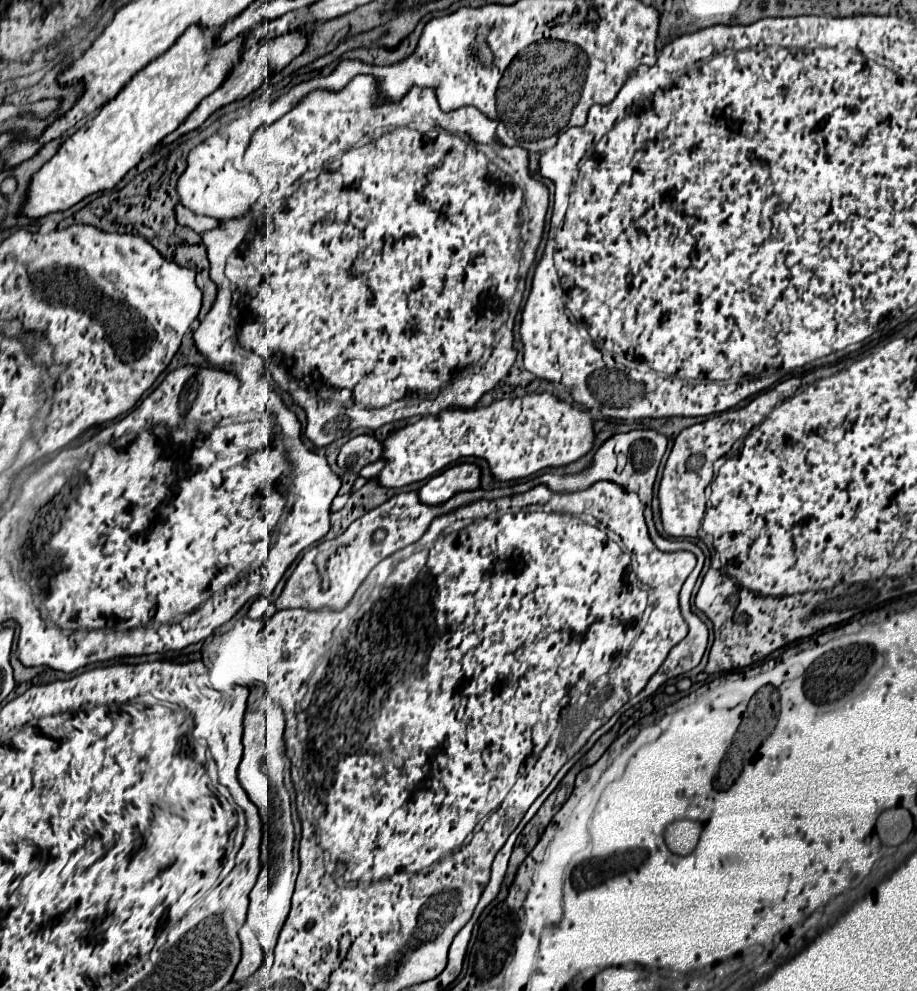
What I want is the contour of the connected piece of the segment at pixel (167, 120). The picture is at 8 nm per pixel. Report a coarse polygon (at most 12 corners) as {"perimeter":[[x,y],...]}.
{"perimeter":[[189,26],[33,176],[39,218],[115,188],[239,62]]}

